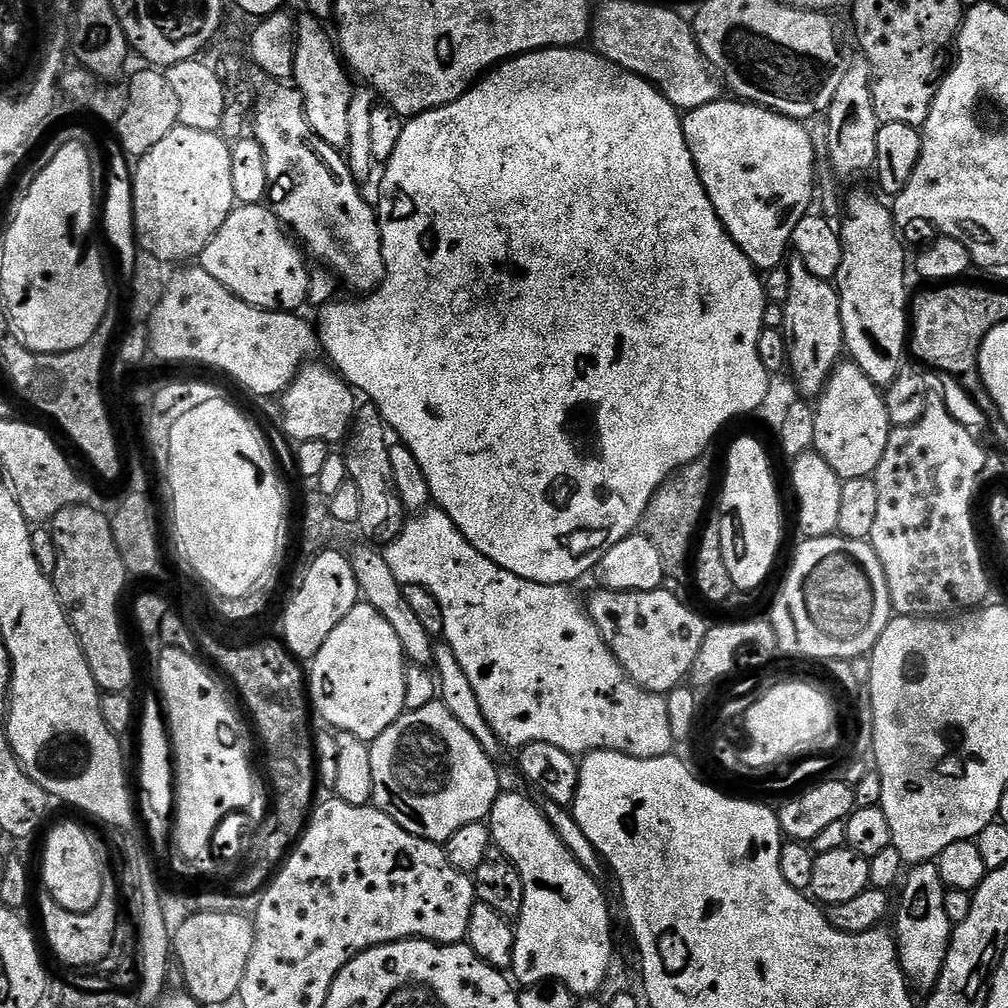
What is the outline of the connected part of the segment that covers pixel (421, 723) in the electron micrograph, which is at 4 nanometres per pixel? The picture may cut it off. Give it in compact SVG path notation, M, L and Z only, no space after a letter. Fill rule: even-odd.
M433 702L421 709L405 711L398 719L386 729L380 737L371 741L370 747L367 749L367 756L370 758L370 774L372 775L372 799L371 803L380 811L386 813L394 822L398 822L398 826L405 828L410 834L421 836L423 840L431 840L433 844L443 845L451 836L458 834L458 830L462 830L462 826L470 826L478 824L489 819L492 807L496 801L496 797L502 791L500 785L500 776L496 773L493 757L488 756L482 746L475 740L474 735L463 728L462 723L458 722L458 718L447 709L443 702Z

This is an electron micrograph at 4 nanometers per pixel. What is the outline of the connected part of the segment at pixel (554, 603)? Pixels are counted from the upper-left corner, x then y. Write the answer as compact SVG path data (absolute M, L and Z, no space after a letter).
M435 506L427 510L417 511L412 521L396 536L396 541L383 553L385 561L393 571L394 578L400 585L413 584L416 588L425 588L436 599L440 607L440 620L444 623L444 636L452 647L451 655L460 664L462 671L469 680L474 694L477 696L478 706L491 726L493 733L500 740L505 749L519 750L534 742L550 742L550 746L558 746L558 750L566 750L573 758L583 757L590 752L625 752L628 756L638 758L658 758L667 756L673 751L674 741L672 727L668 717L667 699L659 692L647 692L639 688L633 680L624 673L624 668L616 660L616 654L608 647L600 628L592 621L589 609L580 605L578 597L572 593L571 587L562 584L539 584L530 582L526 578L518 578L518 574L510 574L510 570L500 568L490 558L486 558L474 545L462 535L458 526L454 526L451 518L441 508Z

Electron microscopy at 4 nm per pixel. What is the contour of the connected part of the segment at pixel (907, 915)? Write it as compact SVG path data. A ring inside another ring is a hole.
M932 862L915 865L907 873L899 892L900 905L897 908L895 905L894 908L894 920L896 916L894 935L896 946L900 949L900 965L909 985L917 993L920 991L928 994L940 977L954 927L946 914L946 885L944 879L940 877L939 867Z

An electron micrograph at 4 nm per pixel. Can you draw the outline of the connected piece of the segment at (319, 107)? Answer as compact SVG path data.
M305 14L299 17L295 25L296 48L293 58L293 74L291 79L296 82L295 91L304 99L304 117L312 127L317 141L325 140L332 148L347 149L350 138L350 126L354 119L352 113L352 88L343 84L340 76L342 69L341 59L338 57L338 48L328 37L316 16Z

